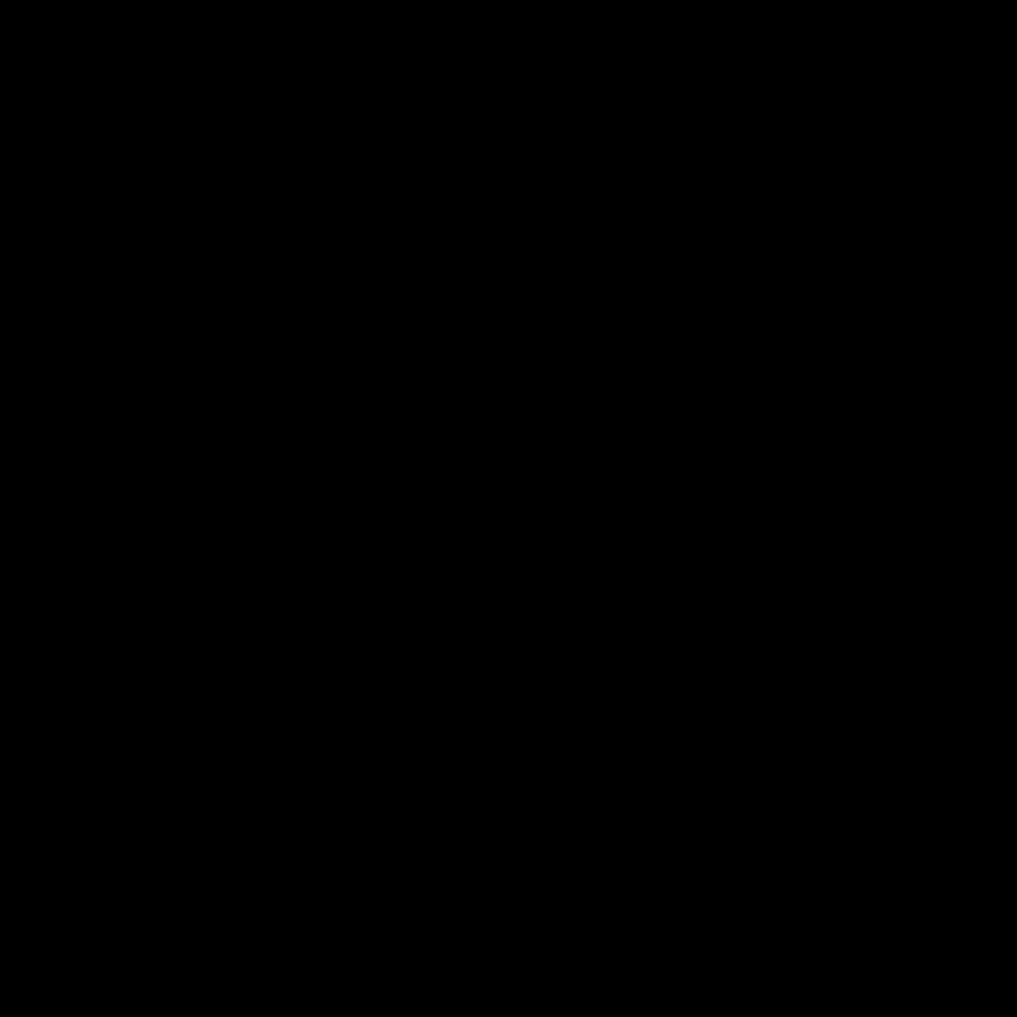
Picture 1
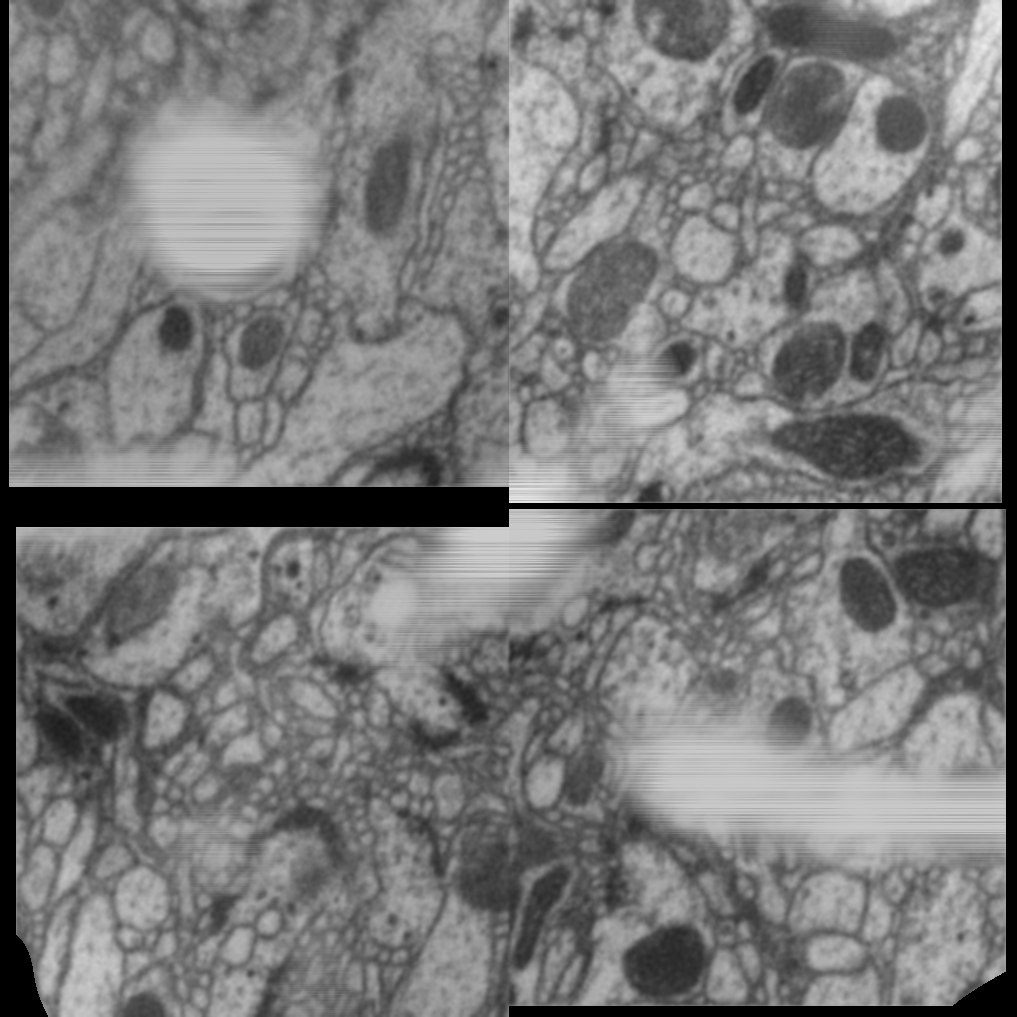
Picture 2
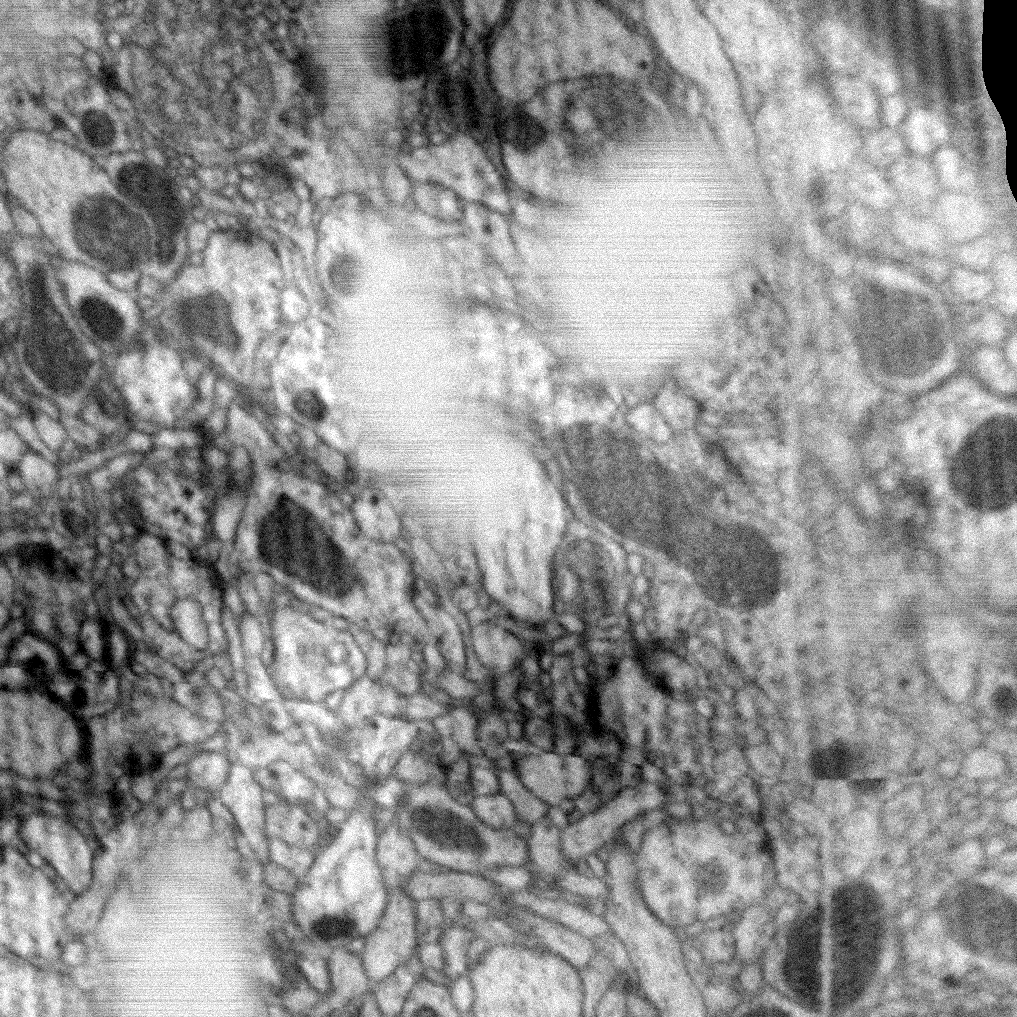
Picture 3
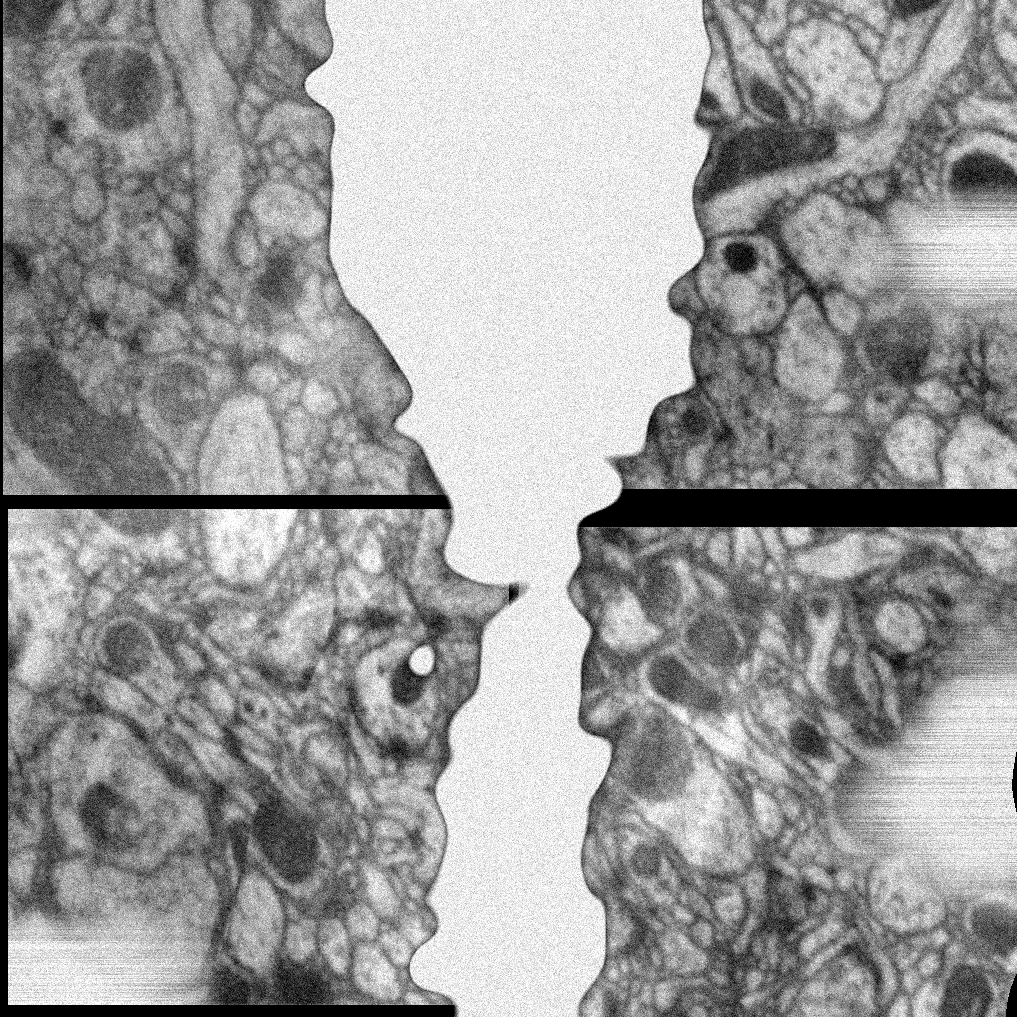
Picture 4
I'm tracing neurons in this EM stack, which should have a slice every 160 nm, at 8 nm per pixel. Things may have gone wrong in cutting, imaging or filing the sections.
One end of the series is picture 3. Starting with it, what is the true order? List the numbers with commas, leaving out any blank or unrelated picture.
3, 4, 2

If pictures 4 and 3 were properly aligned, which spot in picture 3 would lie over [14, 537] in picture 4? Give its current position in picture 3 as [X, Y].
[738, 418]

